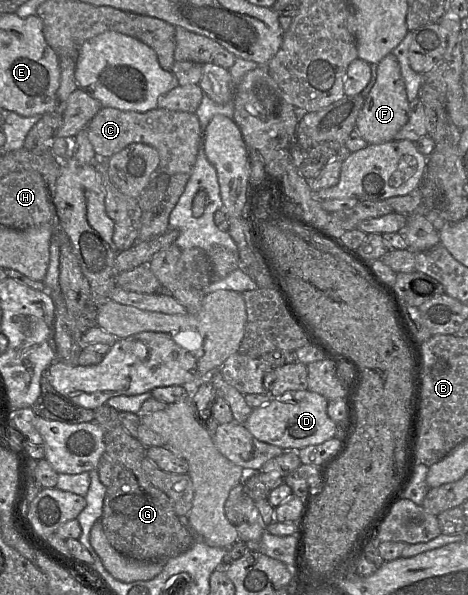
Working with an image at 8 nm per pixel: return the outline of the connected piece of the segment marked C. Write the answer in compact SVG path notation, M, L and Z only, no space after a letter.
M103 107L85 127L98 157L110 158L132 143L144 143L159 153L159 172L169 176L190 173L196 163L201 141L200 122L195 113L155 108L146 112Z

